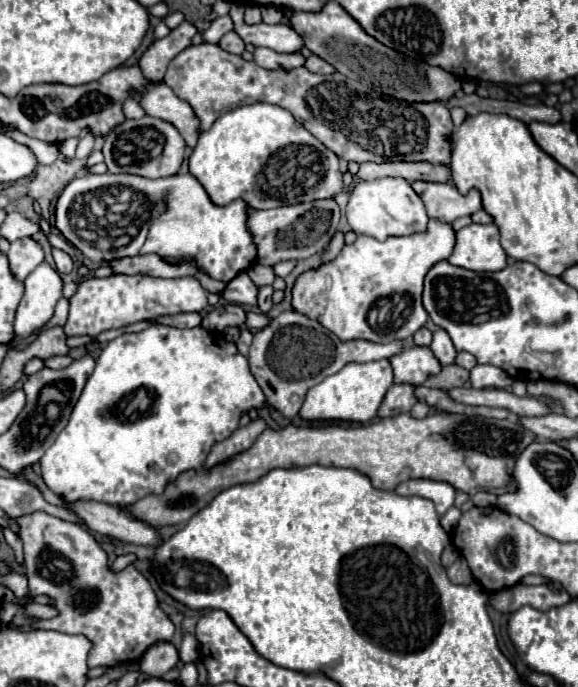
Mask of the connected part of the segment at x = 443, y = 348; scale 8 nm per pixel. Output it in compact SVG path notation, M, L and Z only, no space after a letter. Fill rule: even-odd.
M437 330L437 332L433 332L433 342L431 342L431 352L435 354L435 358L439 360L439 364L441 366L447 366L447 364L453 364L453 360L455 360L455 354L457 354L457 350L453 348L453 344L451 344L451 338L449 338L449 334L445 332L445 330Z

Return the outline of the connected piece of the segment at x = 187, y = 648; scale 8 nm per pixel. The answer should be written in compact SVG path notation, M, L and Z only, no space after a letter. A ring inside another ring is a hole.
M183 634L183 642L179 648L179 656L183 662L191 662L197 658L197 640L191 634Z

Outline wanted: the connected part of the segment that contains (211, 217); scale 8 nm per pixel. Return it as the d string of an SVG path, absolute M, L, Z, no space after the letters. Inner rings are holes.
M109 172L101 174L101 176L81 176L81 178L71 180L65 186L65 190L59 194L57 204L55 204L55 226L57 226L57 230L77 250L81 250L87 258L91 258L95 262L109 262L113 258L148 253L171 256L171 258L187 258L187 260L193 260L201 272L205 272L213 280L221 280L221 282L229 282L239 272L247 270L255 260L255 246L253 246L251 234L247 232L245 220L247 220L247 204L243 200L235 200L227 206L215 206L209 200L205 188L190 173L176 174L159 179L149 179L125 173L109 174ZM109 186L133 188L147 197L149 208L151 208L151 204L161 204L161 208L165 208L163 212L159 212L159 208L153 208L153 216L141 226L137 235L143 240L143 246L129 252L129 254L127 254L127 244L101 248L95 242L87 242L69 224L69 206L71 206L75 196L85 194L85 192L93 192L97 188L109 188Z

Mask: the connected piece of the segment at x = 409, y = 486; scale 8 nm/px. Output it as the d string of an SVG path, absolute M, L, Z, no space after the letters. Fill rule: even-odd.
M405 480L401 482L395 492L399 496L421 496L435 504L437 514L443 516L455 500L455 488L447 482L435 482L435 480Z

